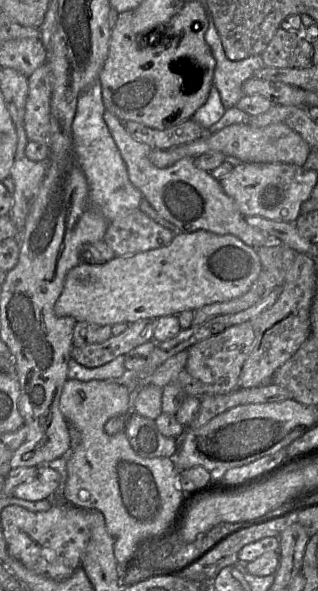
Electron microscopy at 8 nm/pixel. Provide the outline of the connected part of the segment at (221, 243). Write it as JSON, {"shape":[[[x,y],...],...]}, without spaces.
{"shape":[[[204,230],[191,233],[178,232],[171,243],[162,248],[122,257],[116,256],[101,265],[90,265],[82,261],[67,273],[62,294],[54,306],[54,311],[58,317],[70,316],[76,321],[101,326],[131,324],[142,319],[158,319],[238,298],[251,288],[260,270],[261,263],[257,250],[236,236],[218,235]]]}

